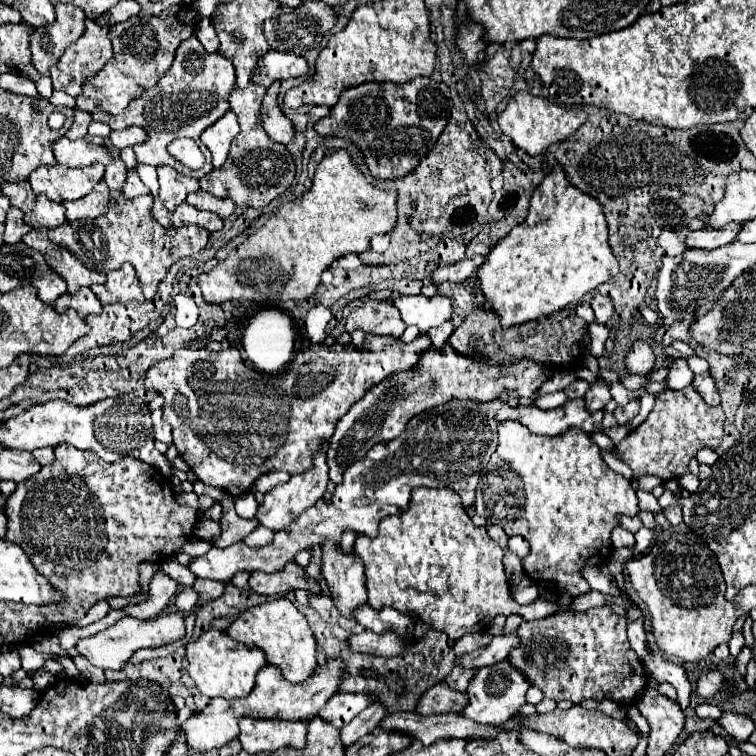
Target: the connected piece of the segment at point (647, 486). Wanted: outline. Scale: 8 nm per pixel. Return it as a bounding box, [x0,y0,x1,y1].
[637,475,662,491]

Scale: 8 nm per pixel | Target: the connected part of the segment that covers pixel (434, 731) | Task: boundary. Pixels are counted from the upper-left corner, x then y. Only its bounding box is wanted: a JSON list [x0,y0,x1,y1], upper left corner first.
[381,712,503,746]

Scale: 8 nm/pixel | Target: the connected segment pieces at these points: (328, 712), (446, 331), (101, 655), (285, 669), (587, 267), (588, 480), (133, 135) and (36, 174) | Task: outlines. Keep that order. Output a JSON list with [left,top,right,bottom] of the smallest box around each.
[[319,692,377,728],[431,320,453,348],[77,613,187,670],[227,598,317,682],[477,166,619,328],[475,422,637,596],[109,128,147,148],[29,164,105,202]]

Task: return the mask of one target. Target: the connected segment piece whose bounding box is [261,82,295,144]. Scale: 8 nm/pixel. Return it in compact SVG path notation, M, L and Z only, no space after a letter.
M279 82L271 84L267 88L267 94L263 98L263 106L261 106L261 120L263 120L263 128L265 132L279 144L287 144L295 130L293 130L293 124L291 120L279 110L279 104L277 104L277 96L279 96Z

